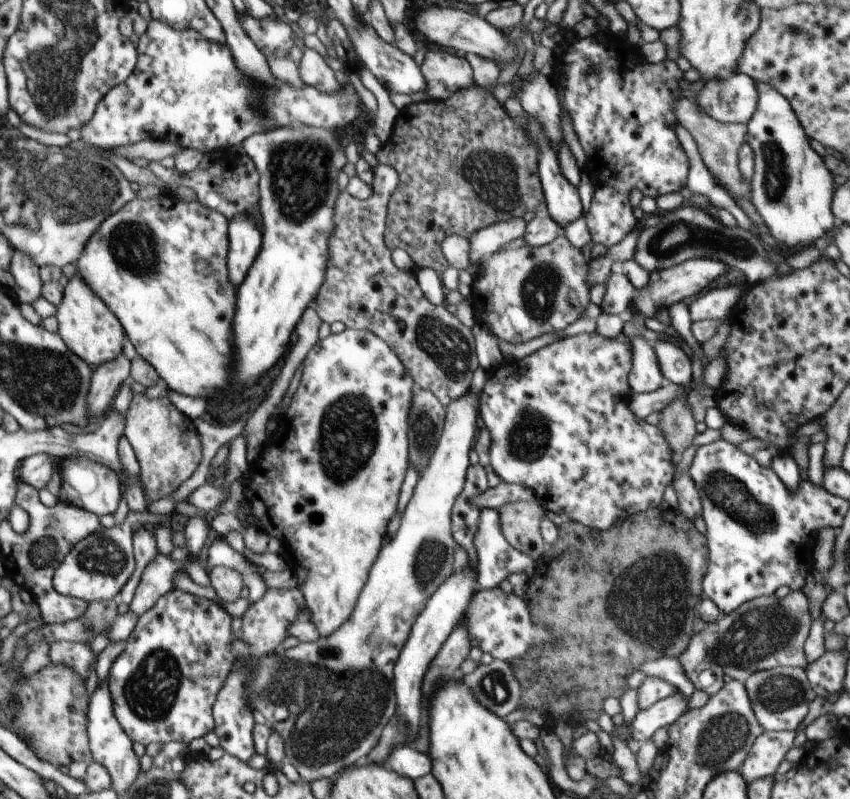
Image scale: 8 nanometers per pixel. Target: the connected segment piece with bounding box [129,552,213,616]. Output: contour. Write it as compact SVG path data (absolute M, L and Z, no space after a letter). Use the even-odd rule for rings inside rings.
M159 552L159 556L143 572L129 610L138 616L150 610L164 594L174 588L173 576L177 571L188 573L190 579L200 586L213 587L208 570L203 569L199 562L172 560Z

